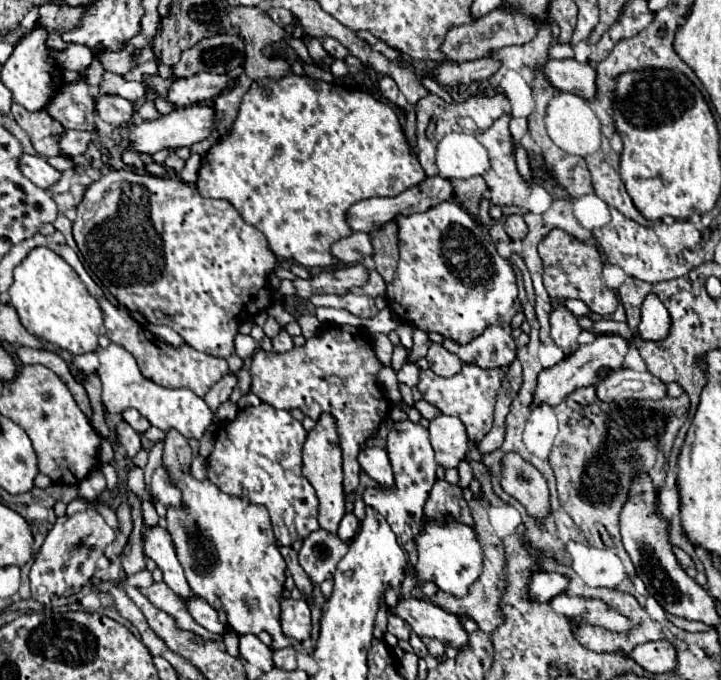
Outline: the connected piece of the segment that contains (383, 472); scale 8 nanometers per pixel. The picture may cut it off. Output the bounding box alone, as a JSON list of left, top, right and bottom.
[359,447,395,487]

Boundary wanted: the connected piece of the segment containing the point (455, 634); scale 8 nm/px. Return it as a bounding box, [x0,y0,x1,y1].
[391,599,469,649]

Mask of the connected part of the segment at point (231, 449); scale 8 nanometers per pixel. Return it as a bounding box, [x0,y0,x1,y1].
[207,403,319,545]

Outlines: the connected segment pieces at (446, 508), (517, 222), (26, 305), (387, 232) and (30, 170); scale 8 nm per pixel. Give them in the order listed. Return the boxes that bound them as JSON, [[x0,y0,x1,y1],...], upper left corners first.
[[425,481,473,525],[505,215,527,241],[7,247,103,355],[373,223,399,283],[21,155,61,189]]

